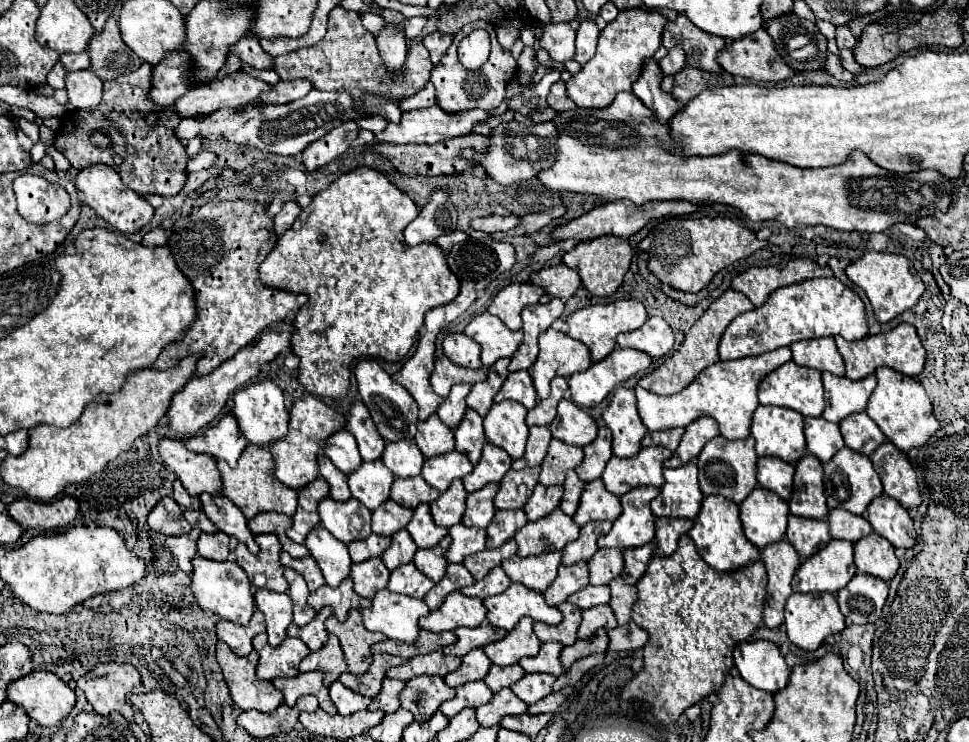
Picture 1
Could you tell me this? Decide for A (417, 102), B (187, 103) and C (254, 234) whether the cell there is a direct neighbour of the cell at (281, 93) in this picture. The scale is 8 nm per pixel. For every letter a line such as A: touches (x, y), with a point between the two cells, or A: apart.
A: apart
B: touches (260, 94)
C: apart

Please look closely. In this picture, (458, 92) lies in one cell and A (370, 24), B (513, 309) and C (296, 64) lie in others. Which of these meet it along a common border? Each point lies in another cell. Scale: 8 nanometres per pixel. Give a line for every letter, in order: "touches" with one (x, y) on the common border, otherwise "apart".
A: apart
B: apart
C: touches (430, 73)

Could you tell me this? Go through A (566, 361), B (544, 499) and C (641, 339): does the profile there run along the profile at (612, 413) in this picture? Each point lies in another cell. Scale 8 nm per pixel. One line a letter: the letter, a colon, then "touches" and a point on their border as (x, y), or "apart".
A: apart
B: apart
C: apart

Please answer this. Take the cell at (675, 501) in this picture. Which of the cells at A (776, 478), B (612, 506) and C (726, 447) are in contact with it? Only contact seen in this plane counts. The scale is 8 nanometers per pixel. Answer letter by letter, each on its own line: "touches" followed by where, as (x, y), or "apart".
A: apart
B: apart
C: touches (698, 479)

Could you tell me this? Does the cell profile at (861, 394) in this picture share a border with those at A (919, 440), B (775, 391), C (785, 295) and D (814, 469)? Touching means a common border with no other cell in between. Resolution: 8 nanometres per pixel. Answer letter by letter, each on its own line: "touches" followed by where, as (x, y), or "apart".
A: touches (872, 392)
B: touches (823, 393)
C: apart
D: apart

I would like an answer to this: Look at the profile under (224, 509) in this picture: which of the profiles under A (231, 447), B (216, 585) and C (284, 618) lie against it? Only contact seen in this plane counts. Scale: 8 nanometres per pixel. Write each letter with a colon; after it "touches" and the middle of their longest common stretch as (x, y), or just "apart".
A: apart
B: apart
C: apart

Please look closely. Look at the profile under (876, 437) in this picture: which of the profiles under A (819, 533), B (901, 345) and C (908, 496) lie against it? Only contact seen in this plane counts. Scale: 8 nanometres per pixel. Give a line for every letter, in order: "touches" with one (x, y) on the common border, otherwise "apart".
A: apart
B: apart
C: touches (878, 447)

